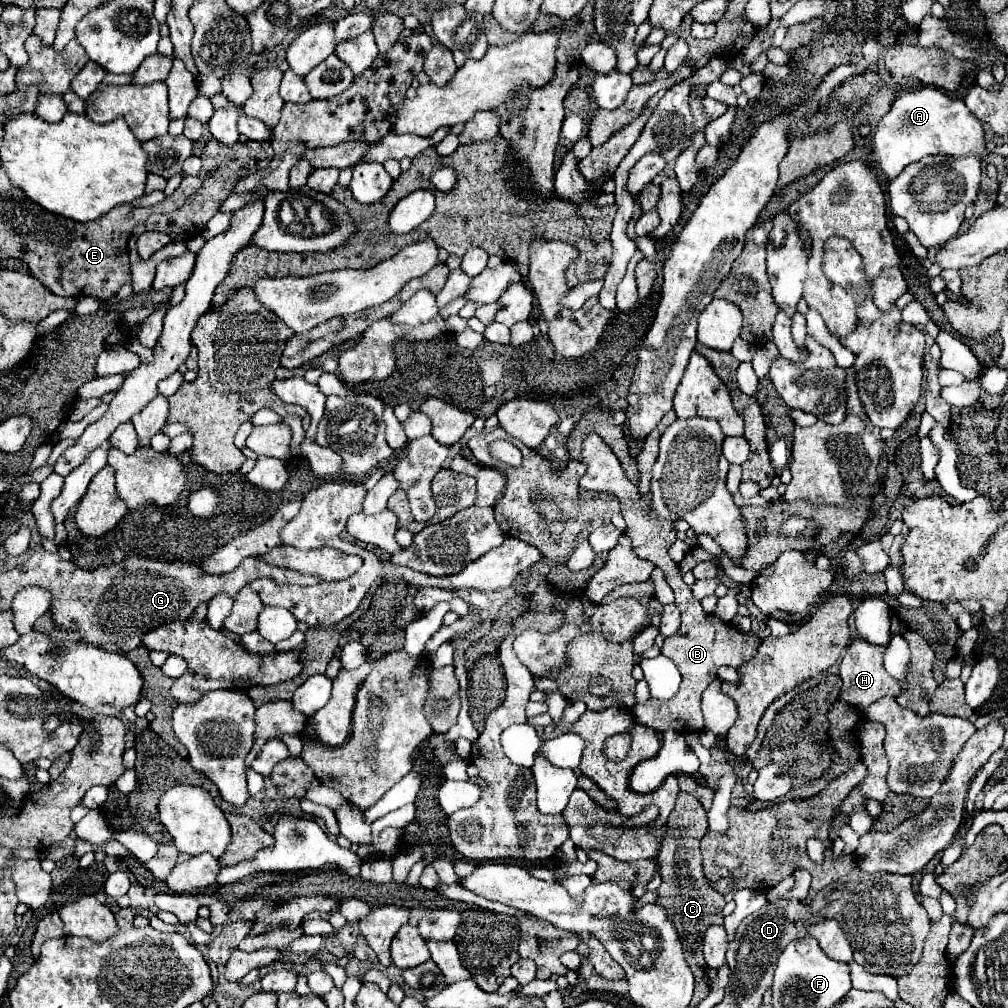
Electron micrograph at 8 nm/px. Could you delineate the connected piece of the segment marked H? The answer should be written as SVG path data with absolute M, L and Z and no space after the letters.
M852 639L852 643L846 647L846 655L840 663L840 677L844 681L840 699L846 703L852 703L858 709L866 709L868 705L872 705L874 701L890 695L890 697L898 697L900 695L900 687L896 683L896 679L892 679L882 663L882 655L884 655L886 647L884 645L872 645L864 639Z

